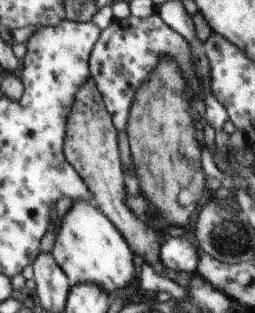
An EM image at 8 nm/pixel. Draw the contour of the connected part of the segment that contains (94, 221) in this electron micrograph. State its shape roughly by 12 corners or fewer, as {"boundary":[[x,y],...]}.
{"boundary":[[94,202],[66,212],[51,250],[70,285],[112,297],[134,255]]}

